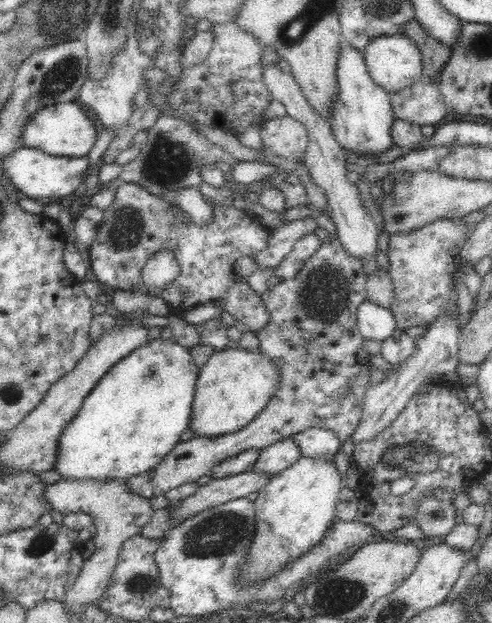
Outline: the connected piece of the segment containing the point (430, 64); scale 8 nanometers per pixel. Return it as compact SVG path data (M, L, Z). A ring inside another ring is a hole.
M416 17L407 21L401 28L403 28L401 35L411 39L421 53L422 73L429 75L431 79L437 79L437 73L441 71L441 67L445 67L452 49L429 36L419 21L416 20Z

